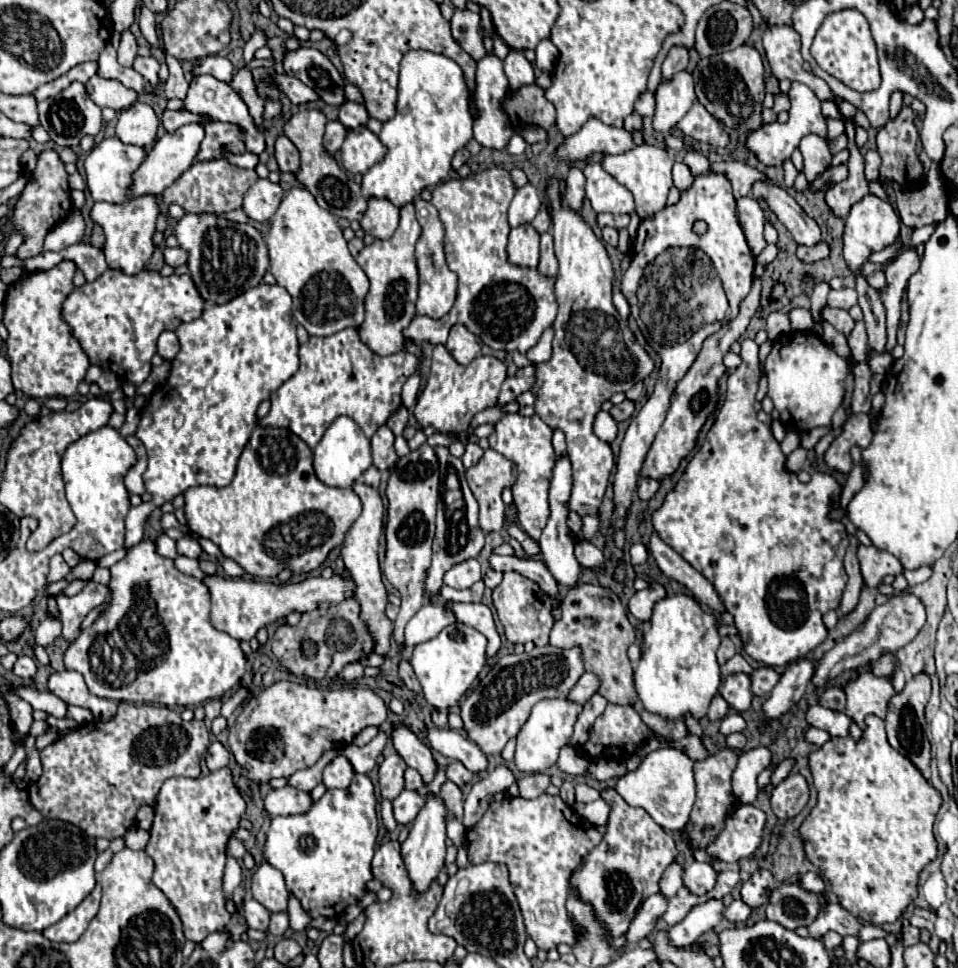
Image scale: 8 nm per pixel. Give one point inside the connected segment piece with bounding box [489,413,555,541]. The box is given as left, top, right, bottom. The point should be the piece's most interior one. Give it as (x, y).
(526, 441)

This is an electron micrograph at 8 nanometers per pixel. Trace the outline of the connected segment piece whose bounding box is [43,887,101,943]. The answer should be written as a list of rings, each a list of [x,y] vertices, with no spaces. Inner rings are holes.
[[[101,887],[91,891],[75,911],[67,913],[61,921],[57,921],[55,925],[47,927],[43,931],[43,935],[49,941],[65,941],[65,943],[77,941],[85,933],[85,929],[91,923],[91,919],[97,915],[99,901],[101,901]]]

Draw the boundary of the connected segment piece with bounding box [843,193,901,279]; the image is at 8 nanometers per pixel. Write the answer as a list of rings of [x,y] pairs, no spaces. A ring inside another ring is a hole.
[[[869,193],[859,203],[855,203],[851,207],[847,221],[845,221],[843,257],[845,257],[847,265],[851,267],[851,271],[857,275],[857,279],[861,279],[859,269],[867,261],[867,257],[875,251],[881,251],[881,249],[893,245],[899,239],[899,229],[901,229],[901,221],[899,221],[899,217],[889,201],[883,201],[883,199]]]

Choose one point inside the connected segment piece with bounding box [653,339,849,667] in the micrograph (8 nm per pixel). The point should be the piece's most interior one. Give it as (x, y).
(738, 515)

